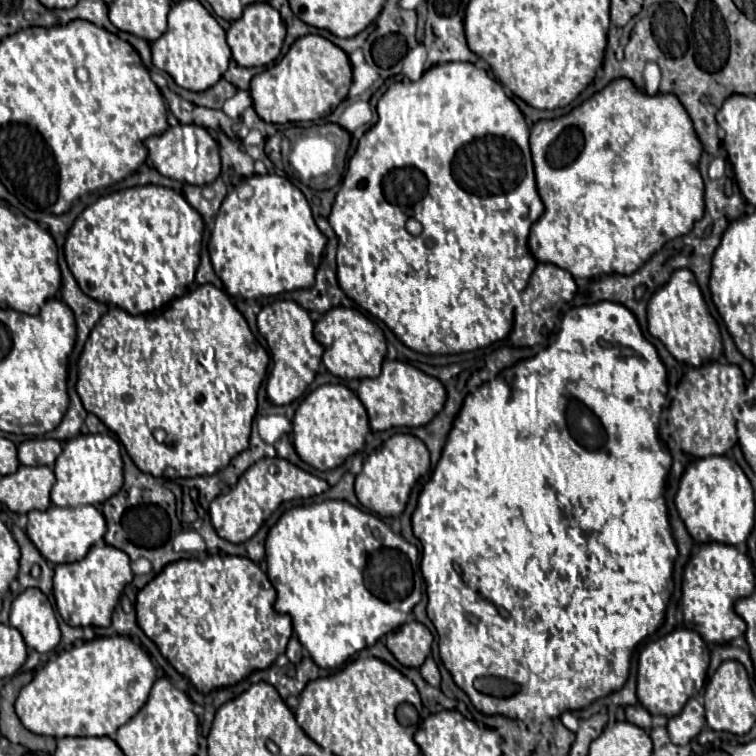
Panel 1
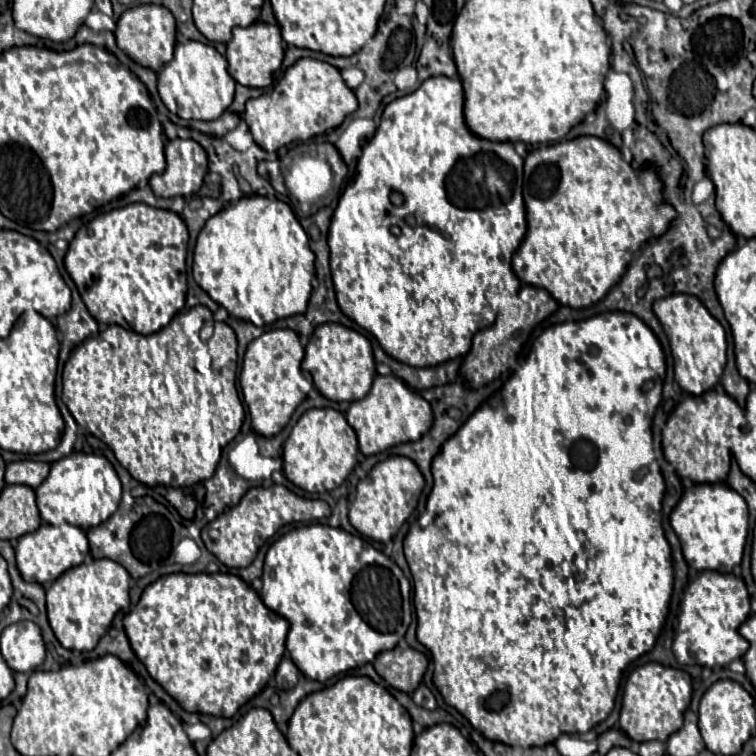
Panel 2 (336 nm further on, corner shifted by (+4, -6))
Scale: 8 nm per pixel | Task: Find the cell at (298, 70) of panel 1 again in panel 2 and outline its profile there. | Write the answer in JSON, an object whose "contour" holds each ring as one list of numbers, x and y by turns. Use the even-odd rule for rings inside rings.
{"contour":[[301,58,285,70,283,78,267,94,247,100,243,120,247,122,253,140,263,150,275,152,289,142,309,140,323,134,327,128,339,126,347,114,357,110,357,106,355,92,345,84,335,66,315,58]]}

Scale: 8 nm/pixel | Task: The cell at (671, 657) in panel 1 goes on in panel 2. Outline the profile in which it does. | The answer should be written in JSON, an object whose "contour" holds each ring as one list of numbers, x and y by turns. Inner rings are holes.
{"contour":[[647,662,631,672,627,678,621,706,621,730,635,742,661,740,665,742,679,726,683,726,683,712,691,704,691,676,685,670]]}

